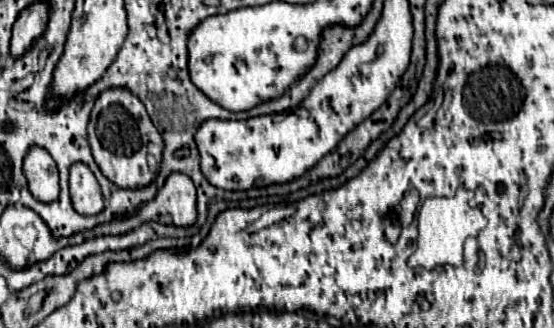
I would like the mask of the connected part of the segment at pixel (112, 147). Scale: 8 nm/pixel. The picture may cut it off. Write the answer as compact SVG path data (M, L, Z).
M112 87L100 93L90 113L88 141L96 165L114 185L134 189L148 185L156 177L164 141L150 121L144 103L126 87Z

